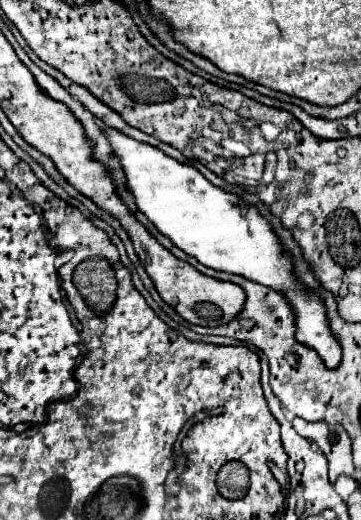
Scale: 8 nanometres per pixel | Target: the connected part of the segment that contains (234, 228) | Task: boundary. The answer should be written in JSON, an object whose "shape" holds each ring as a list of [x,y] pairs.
{"shape":[[[97,119],[97,125],[107,137],[113,157],[119,159],[123,167],[127,191],[133,195],[139,211],[165,237],[169,237],[187,255],[195,257],[201,265],[243,275],[249,281],[283,291],[295,309],[297,341],[315,349],[327,367],[337,367],[341,361],[341,349],[329,331],[323,303],[293,279],[291,257],[281,251],[277,235],[273,233],[271,225],[257,213],[257,209],[211,185],[195,167],[175,161],[161,149],[139,143],[133,137],[125,137],[125,133],[105,125],[101,119]]]}

